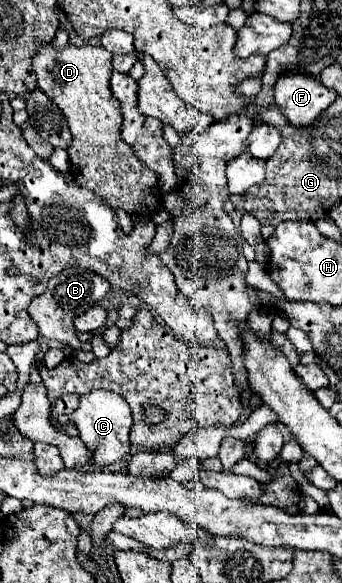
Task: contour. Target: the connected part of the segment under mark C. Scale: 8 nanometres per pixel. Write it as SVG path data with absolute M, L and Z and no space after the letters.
M91 391L87 395L81 395L79 407L71 413L71 419L75 421L79 429L81 441L91 449L91 463L97 467L107 467L129 455L131 441L129 441L129 431L133 425L133 415L131 407L119 393L111 391Z

